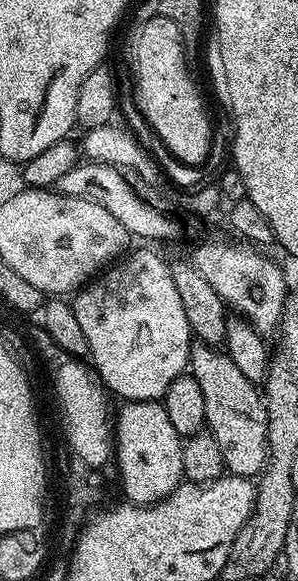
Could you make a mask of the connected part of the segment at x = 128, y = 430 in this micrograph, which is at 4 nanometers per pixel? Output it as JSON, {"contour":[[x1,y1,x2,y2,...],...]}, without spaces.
{"contour":[[161,401,126,402,118,414,118,424,112,430,116,443,116,460,118,456,118,474,122,477,122,490,126,493,125,501,136,506,150,506,166,498,182,481,182,444,176,428,172,428,172,420,168,420,168,412]]}

